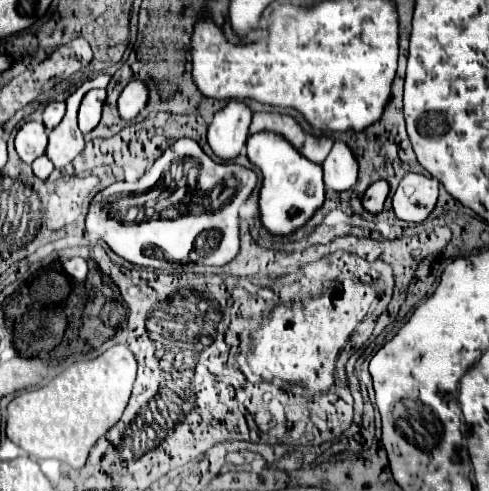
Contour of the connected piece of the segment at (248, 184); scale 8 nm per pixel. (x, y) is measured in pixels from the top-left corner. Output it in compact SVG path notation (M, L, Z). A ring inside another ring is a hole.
M177 140L158 158L150 169L135 183L120 181L99 192L89 204L85 218L85 228L89 234L99 236L107 246L125 258L131 264L151 266L151 268L175 268L193 262L197 266L227 266L239 254L239 208L251 196L257 186L257 174L249 168L243 168L235 162L213 162L195 140ZM193 158L199 162L197 194L203 192L203 204L207 200L207 210L189 210L187 216L175 220L147 220L147 222L121 222L115 218L115 212L105 206L111 200L127 197L131 194L144 194L156 188L166 171L170 171L175 160Z

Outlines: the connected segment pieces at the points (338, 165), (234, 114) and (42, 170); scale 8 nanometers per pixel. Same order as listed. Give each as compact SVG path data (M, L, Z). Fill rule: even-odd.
M337 140L333 144L333 150L323 162L323 172L325 172L325 178L323 178L325 186L335 192L343 192L355 186L359 166L351 148L345 142Z
M231 100L209 124L209 146L221 160L233 160L245 148L253 112L247 104Z
M43 154L43 156L39 156L39 158L33 162L33 172L35 172L37 178L47 180L47 176L53 172L53 162Z

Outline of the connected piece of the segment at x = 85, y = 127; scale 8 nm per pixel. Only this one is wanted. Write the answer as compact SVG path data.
M91 90L85 94L81 108L79 108L79 128L83 134L91 132L99 124L105 98L107 98L105 90Z

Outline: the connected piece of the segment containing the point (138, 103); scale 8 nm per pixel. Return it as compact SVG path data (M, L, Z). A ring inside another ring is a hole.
M131 80L119 96L119 102L117 102L119 116L125 120L133 120L145 110L147 98L149 98L147 84L143 80Z

